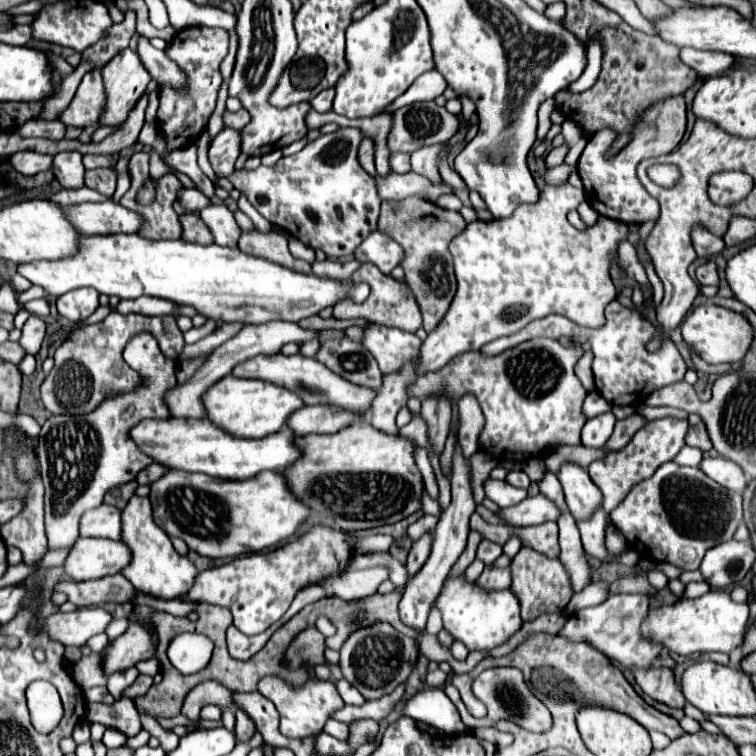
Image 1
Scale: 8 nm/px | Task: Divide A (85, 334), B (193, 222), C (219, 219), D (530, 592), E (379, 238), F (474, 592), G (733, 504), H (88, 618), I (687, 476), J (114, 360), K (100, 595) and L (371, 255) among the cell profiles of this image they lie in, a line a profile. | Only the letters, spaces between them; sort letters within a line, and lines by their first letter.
A J
B
C
D
E L
F
G I
H
K

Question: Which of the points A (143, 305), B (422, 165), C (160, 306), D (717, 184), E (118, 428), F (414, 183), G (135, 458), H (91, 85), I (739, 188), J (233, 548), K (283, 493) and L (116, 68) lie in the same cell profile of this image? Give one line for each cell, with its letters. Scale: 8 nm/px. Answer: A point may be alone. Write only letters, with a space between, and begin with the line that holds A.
A C
B
D I
E G
F
H
J K
L

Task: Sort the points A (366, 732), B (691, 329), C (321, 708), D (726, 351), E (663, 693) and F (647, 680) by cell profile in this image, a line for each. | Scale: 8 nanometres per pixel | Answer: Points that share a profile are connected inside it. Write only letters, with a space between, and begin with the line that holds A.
A
B D
C
E F

